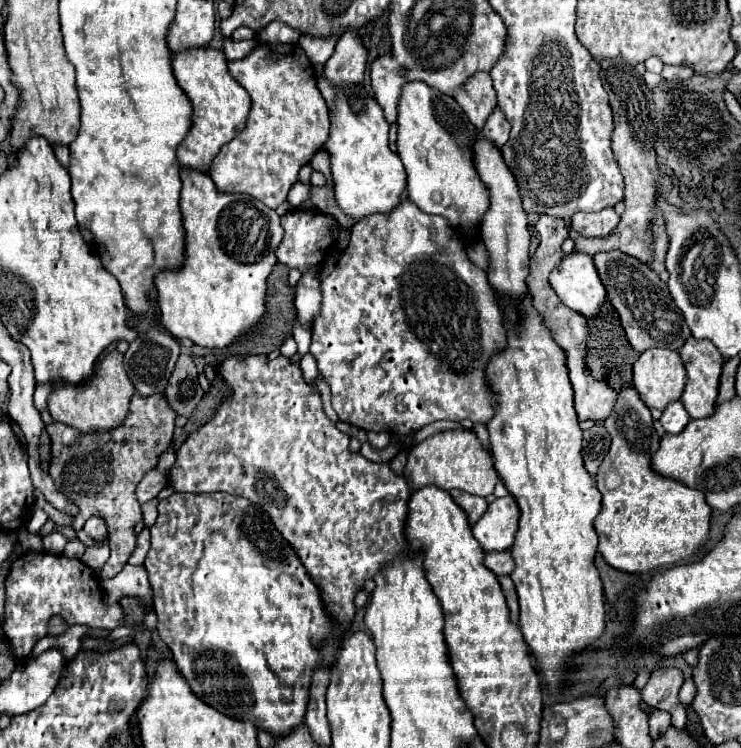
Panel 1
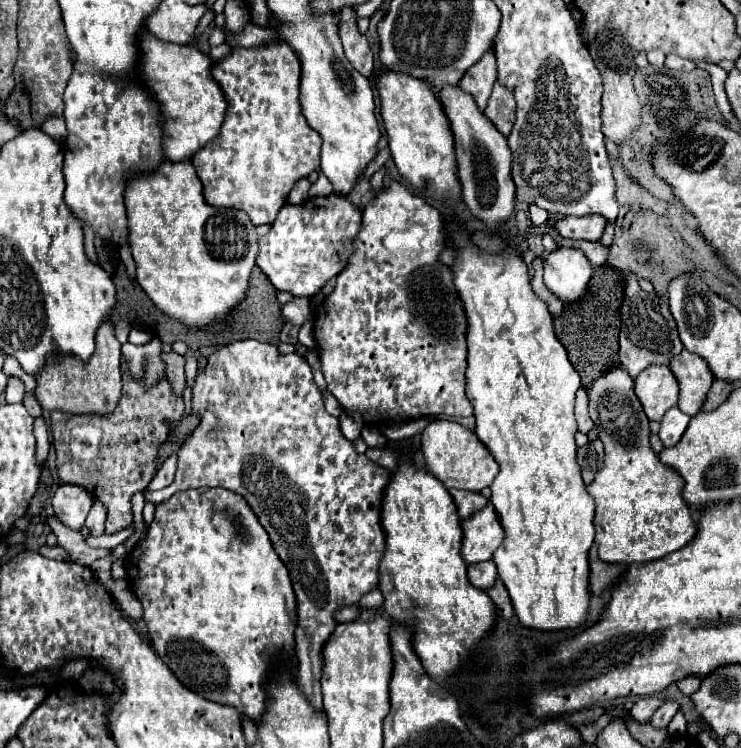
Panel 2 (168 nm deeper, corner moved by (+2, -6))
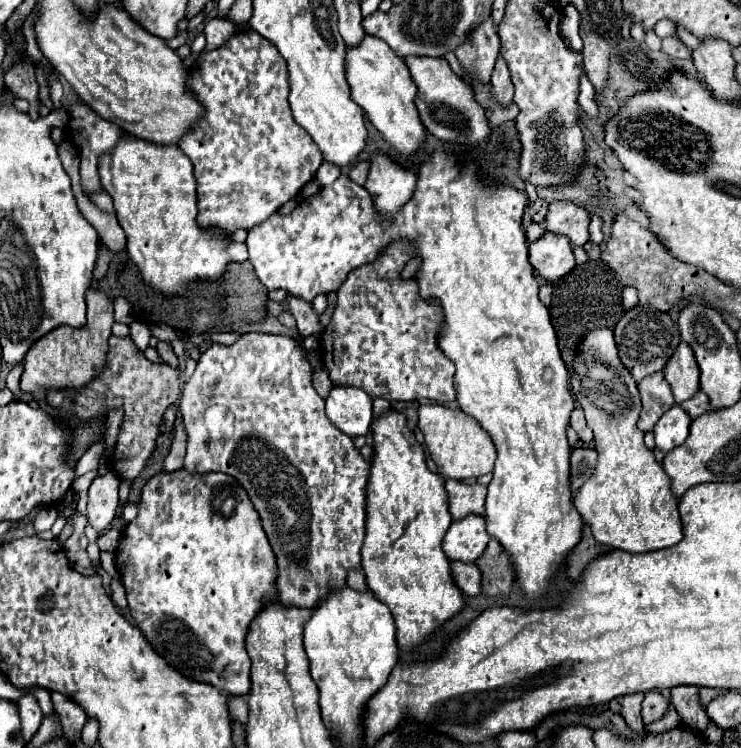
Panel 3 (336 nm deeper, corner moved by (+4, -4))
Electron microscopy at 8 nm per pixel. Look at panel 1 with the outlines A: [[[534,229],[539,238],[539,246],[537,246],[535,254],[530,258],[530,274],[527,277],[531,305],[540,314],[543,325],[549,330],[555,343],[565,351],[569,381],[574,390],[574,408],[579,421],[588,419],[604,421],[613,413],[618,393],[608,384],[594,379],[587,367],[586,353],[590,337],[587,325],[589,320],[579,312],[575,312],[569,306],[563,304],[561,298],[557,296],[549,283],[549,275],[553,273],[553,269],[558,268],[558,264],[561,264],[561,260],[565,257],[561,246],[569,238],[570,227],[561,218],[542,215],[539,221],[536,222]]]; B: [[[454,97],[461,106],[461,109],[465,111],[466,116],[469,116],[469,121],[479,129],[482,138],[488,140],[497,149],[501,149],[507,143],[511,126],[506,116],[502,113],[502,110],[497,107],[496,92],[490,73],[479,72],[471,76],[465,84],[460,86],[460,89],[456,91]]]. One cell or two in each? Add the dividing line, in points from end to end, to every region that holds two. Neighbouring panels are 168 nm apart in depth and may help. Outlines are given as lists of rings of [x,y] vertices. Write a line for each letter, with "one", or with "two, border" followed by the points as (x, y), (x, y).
A: one
B: two, border (496, 106), (484, 121), (480, 130)

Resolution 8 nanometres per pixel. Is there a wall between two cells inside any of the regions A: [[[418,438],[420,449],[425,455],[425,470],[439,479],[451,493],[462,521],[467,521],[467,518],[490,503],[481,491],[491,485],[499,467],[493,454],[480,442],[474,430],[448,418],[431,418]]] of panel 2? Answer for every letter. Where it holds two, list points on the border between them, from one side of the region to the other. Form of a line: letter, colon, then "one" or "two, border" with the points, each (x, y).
A: two, border (448, 489), (468, 489), (480, 493)

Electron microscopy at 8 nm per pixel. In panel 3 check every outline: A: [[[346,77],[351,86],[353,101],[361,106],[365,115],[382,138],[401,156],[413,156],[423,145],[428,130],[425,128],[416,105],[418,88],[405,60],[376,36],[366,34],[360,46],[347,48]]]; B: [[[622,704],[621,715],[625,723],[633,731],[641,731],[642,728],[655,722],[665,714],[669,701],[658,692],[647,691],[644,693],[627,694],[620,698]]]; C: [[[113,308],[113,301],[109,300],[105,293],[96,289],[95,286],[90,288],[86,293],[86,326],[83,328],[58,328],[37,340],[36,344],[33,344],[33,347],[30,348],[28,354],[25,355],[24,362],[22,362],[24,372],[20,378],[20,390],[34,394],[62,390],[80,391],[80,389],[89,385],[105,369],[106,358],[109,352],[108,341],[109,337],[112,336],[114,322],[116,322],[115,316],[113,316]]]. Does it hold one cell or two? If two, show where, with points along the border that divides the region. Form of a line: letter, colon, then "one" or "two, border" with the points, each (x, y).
A: one
B: two, border (644, 693), (641, 704), (641, 719), (644, 725)
C: one

